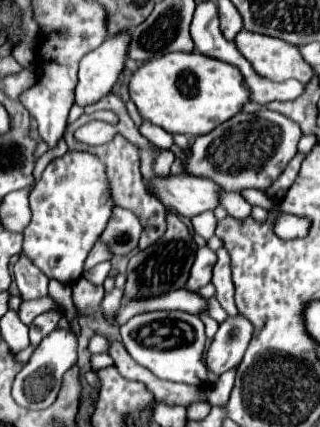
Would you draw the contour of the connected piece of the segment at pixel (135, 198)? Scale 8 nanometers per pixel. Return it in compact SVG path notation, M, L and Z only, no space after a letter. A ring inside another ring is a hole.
M95 112L95 114L91 114L91 116L83 114L79 120L75 120L75 122L67 128L67 132L65 132L67 146L69 146L69 150L85 150L85 152L91 152L91 154L99 156L101 162L105 162L105 166L107 166L107 178L109 178L109 182L111 182L111 198L113 198L113 202L115 202L117 206L131 210L131 212L137 214L137 218L141 220L143 232L141 232L141 238L139 238L139 250L145 250L145 246L151 246L153 242L157 242L157 238L161 238L161 234L165 234L167 210L165 210L165 206L163 206L157 198L153 198L153 196L147 192L147 186L145 186L143 176L141 176L141 172L139 172L139 150L137 150L129 140L125 140L121 134L115 134L115 138L113 138L111 142L101 144L101 146L87 146L87 144L81 144L81 142L75 140L75 136L73 136L75 130L81 128L83 124L87 124L89 120L103 120L103 122L109 122L109 124L117 124L117 122L119 122L119 118L117 118L113 112Z

